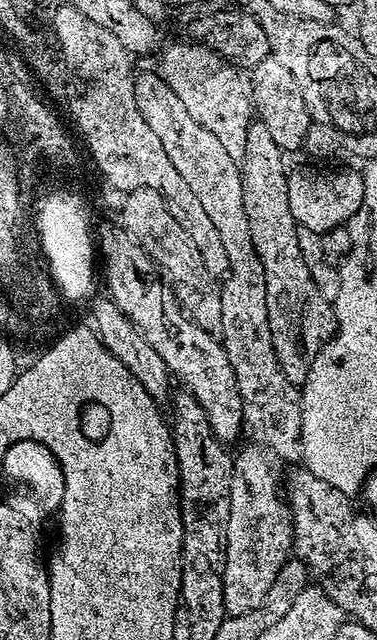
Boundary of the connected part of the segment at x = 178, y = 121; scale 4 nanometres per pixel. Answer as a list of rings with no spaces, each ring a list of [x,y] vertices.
[[[157,72],[137,74],[134,77],[134,94],[136,107],[140,115],[148,122],[148,127],[160,139],[164,151],[168,151],[168,159],[172,159],[172,167],[180,171],[184,183],[192,187],[192,195],[200,199],[200,207],[204,207],[208,219],[212,219],[212,227],[216,227],[216,235],[220,235],[220,243],[224,243],[224,251],[228,253],[230,268],[228,276],[221,282],[220,292],[222,302],[222,327],[220,340],[232,367],[232,375],[242,400],[242,427],[246,446],[233,458],[234,474],[230,488],[230,506],[228,507],[228,527],[226,528],[226,562],[224,563],[224,603],[227,614],[232,617],[248,615],[248,611],[256,611],[264,603],[264,595],[272,587],[276,575],[280,575],[280,567],[291,556],[294,543],[294,529],[290,523],[290,506],[286,504],[285,496],[280,495],[284,485],[284,470],[300,457],[302,444],[302,395],[299,386],[293,385],[280,371],[276,351],[272,347],[272,331],[268,331],[268,299],[266,284],[262,281],[260,259],[252,243],[252,231],[248,227],[248,218],[244,211],[244,195],[242,194],[242,171],[239,162],[224,151],[224,146],[212,131],[204,131],[188,111],[184,111],[184,103],[176,99],[172,87],[162,81]]]

